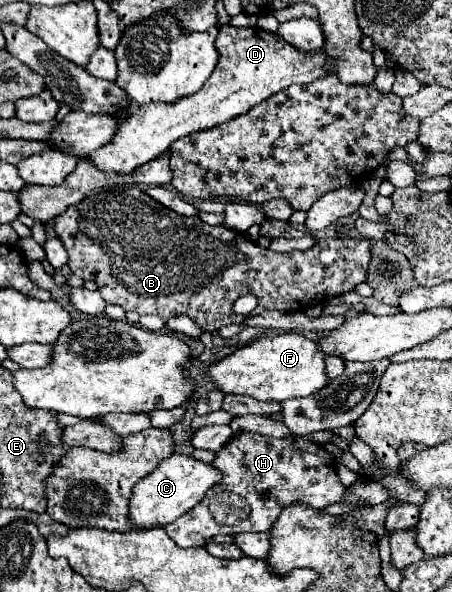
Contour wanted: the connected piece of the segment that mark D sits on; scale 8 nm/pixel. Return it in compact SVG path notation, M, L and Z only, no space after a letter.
M225 24L219 28L217 50L219 62L201 90L189 94L187 98L181 98L179 102L173 102L171 106L147 104L133 108L115 134L113 142L95 150L89 160L97 168L107 172L131 172L137 166L157 158L159 154L165 154L171 142L187 134L213 128L239 114L245 114L255 104L267 100L269 96L291 84L309 84L325 76L323 66L327 56L323 50L315 54L301 54L293 46L283 42L283 38L279 38L277 34L265 32L261 28L237 28Z

